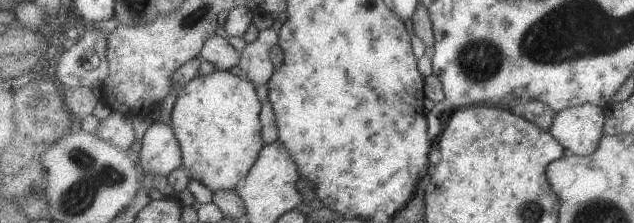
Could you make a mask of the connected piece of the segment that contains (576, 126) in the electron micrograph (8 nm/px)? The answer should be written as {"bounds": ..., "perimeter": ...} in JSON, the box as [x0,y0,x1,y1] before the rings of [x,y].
{"bounds":[549,103,606,155],"perimeter":[[[591,103],[559,111],[549,129],[568,153],[592,155],[605,135],[606,110]]]}

